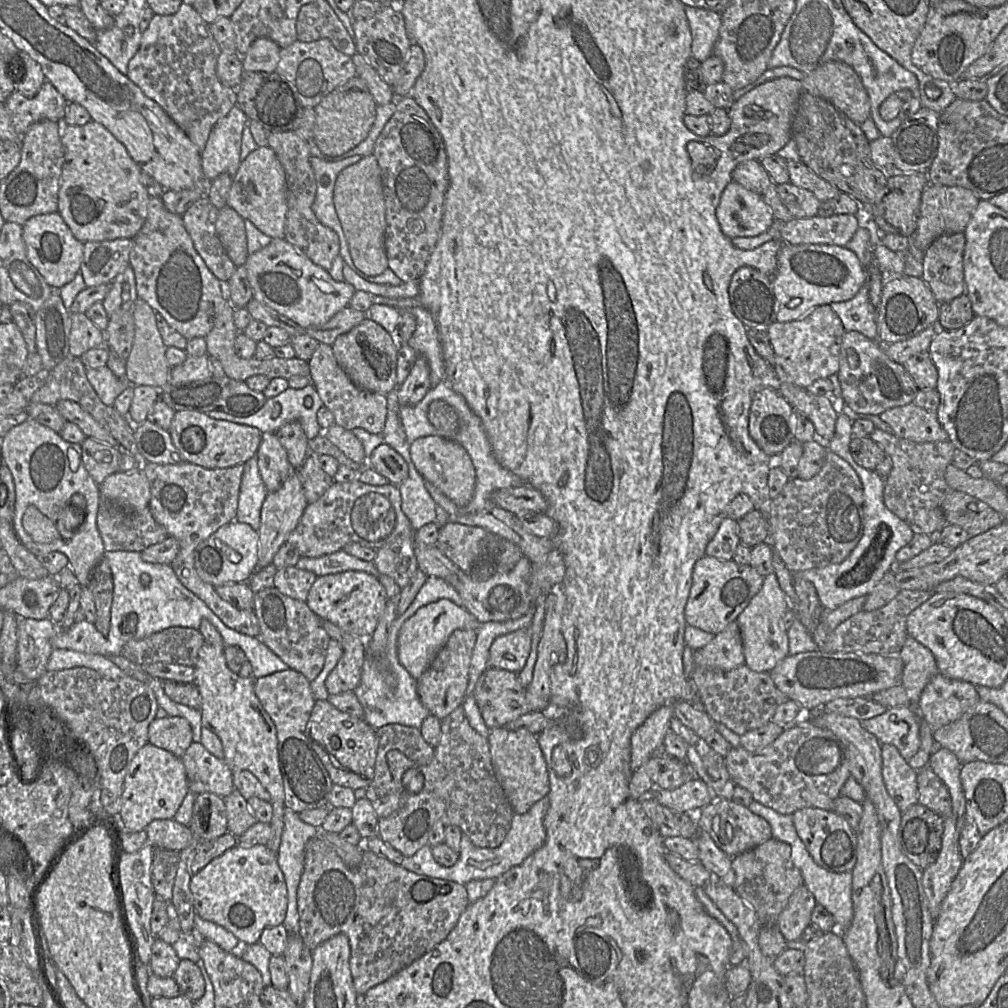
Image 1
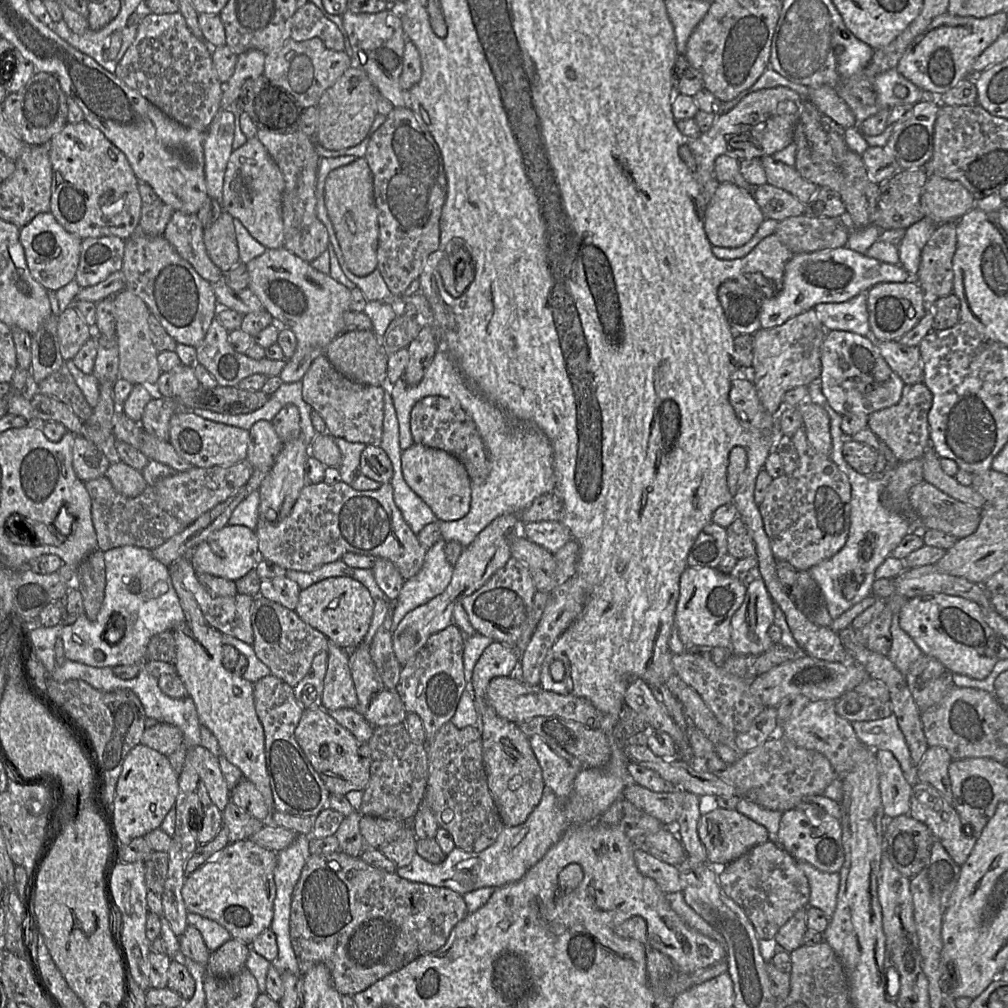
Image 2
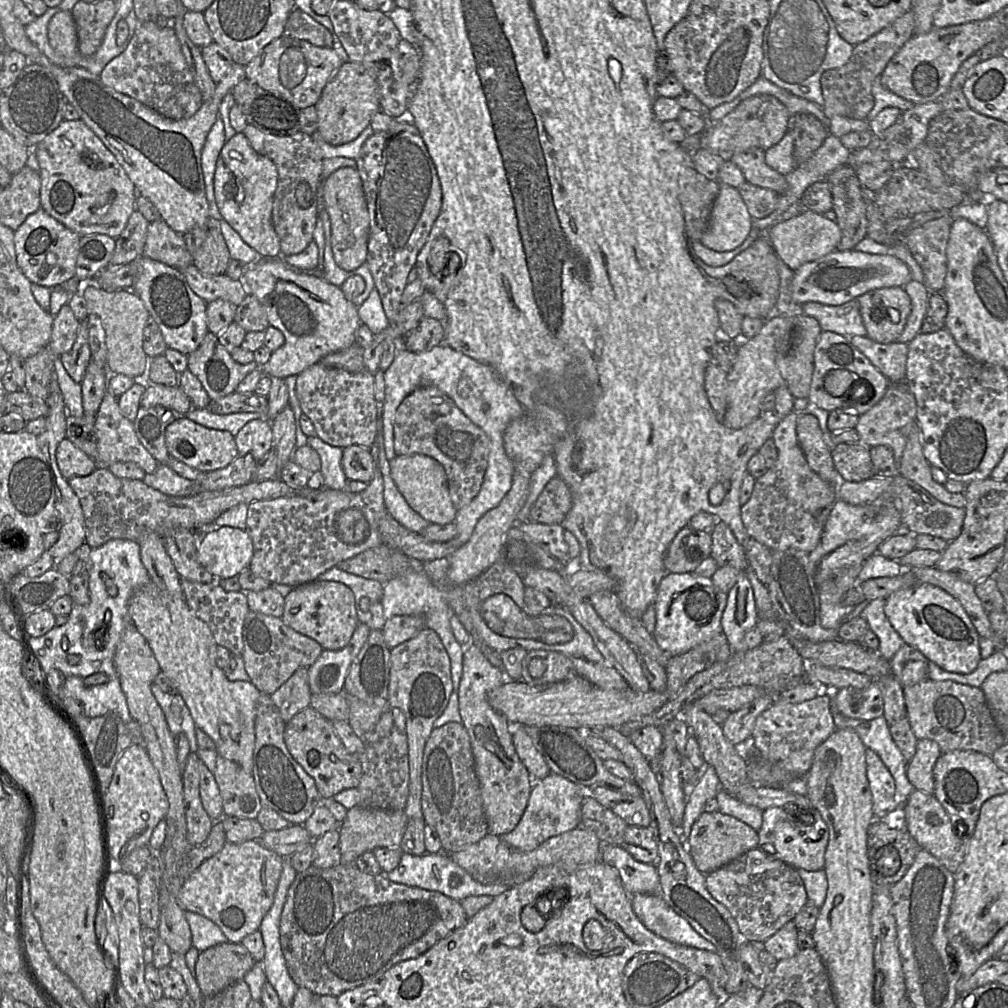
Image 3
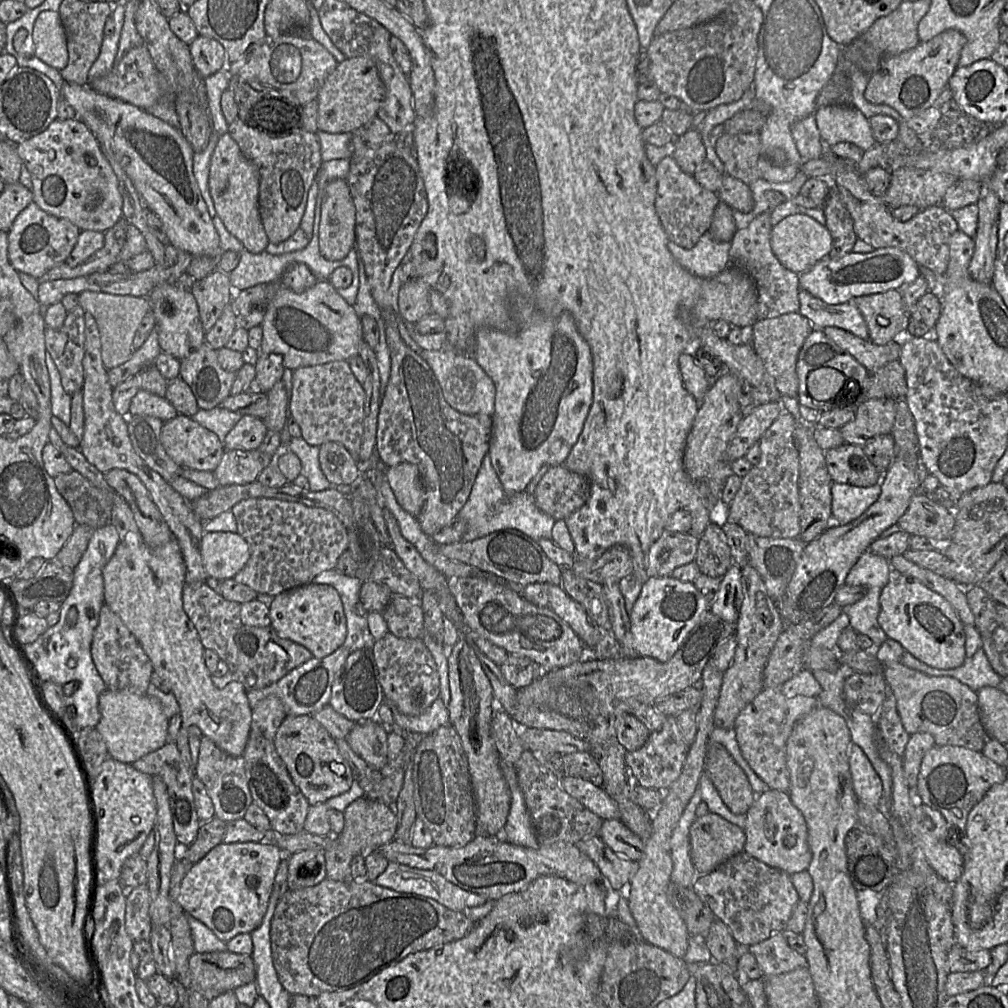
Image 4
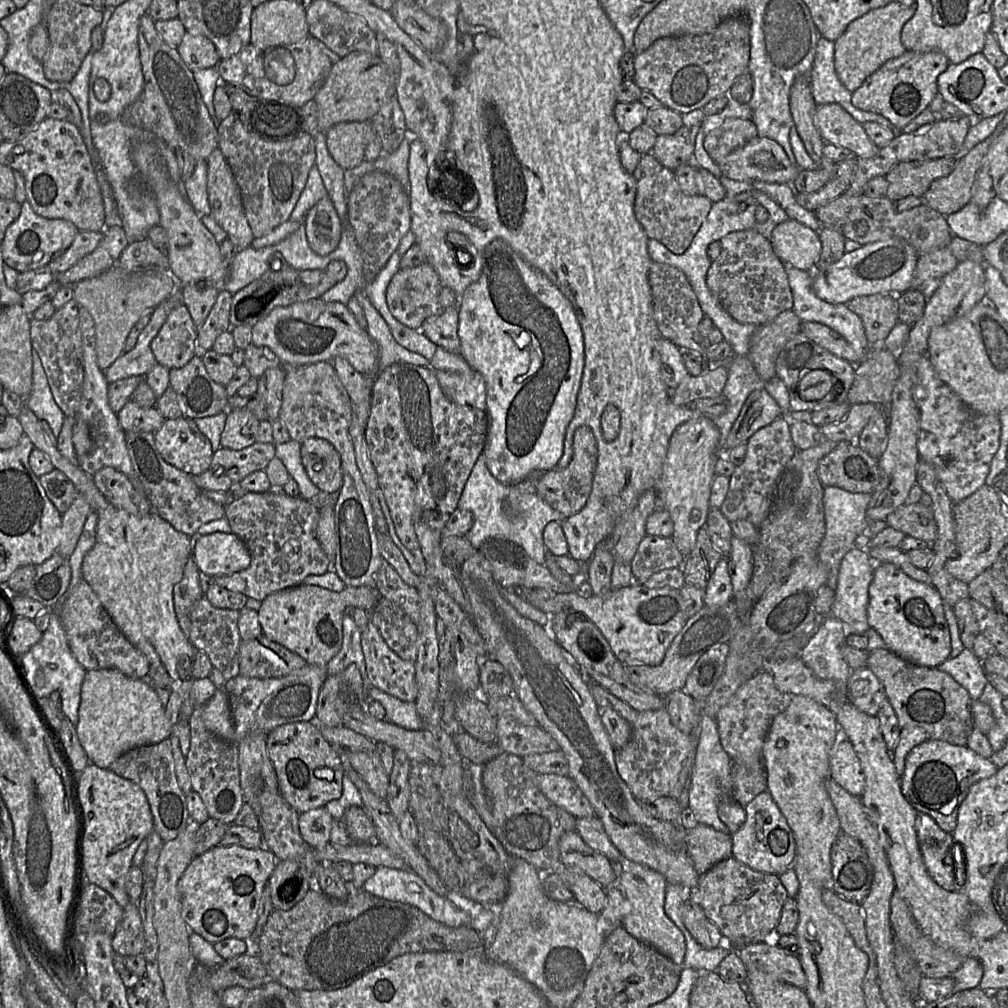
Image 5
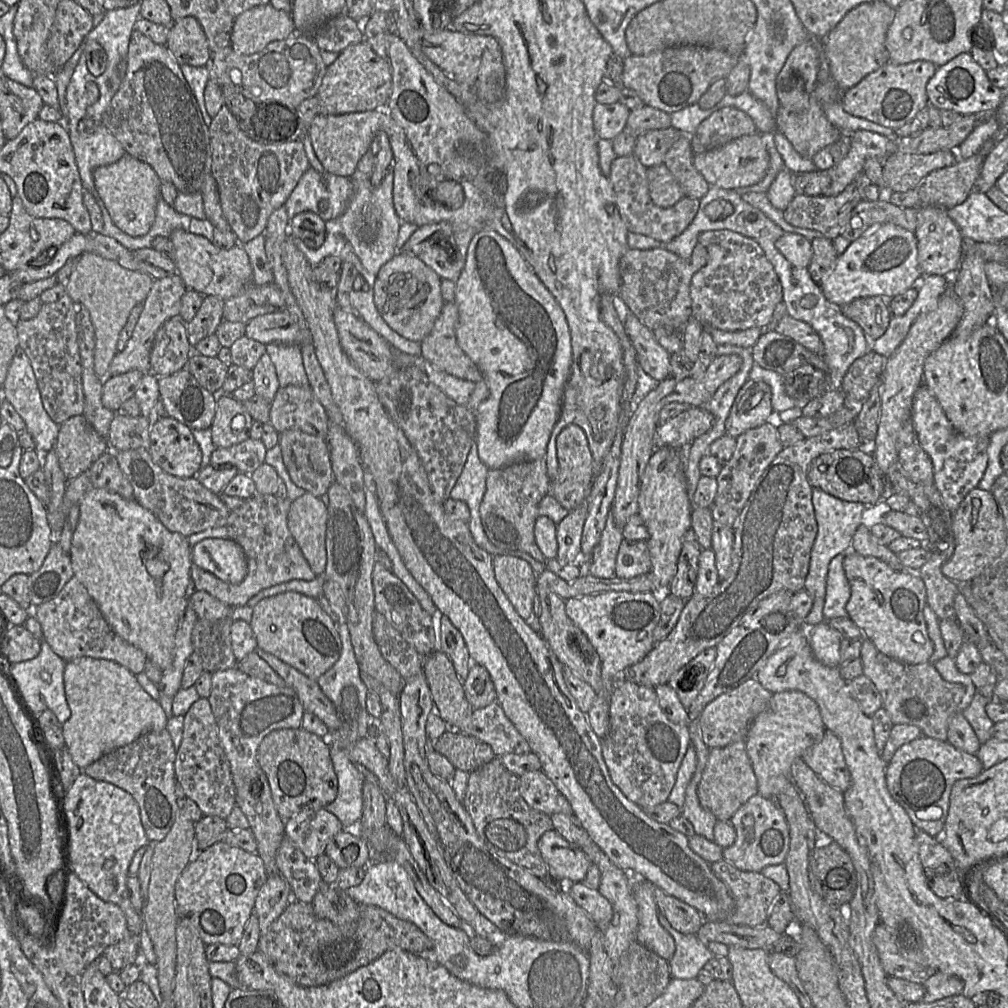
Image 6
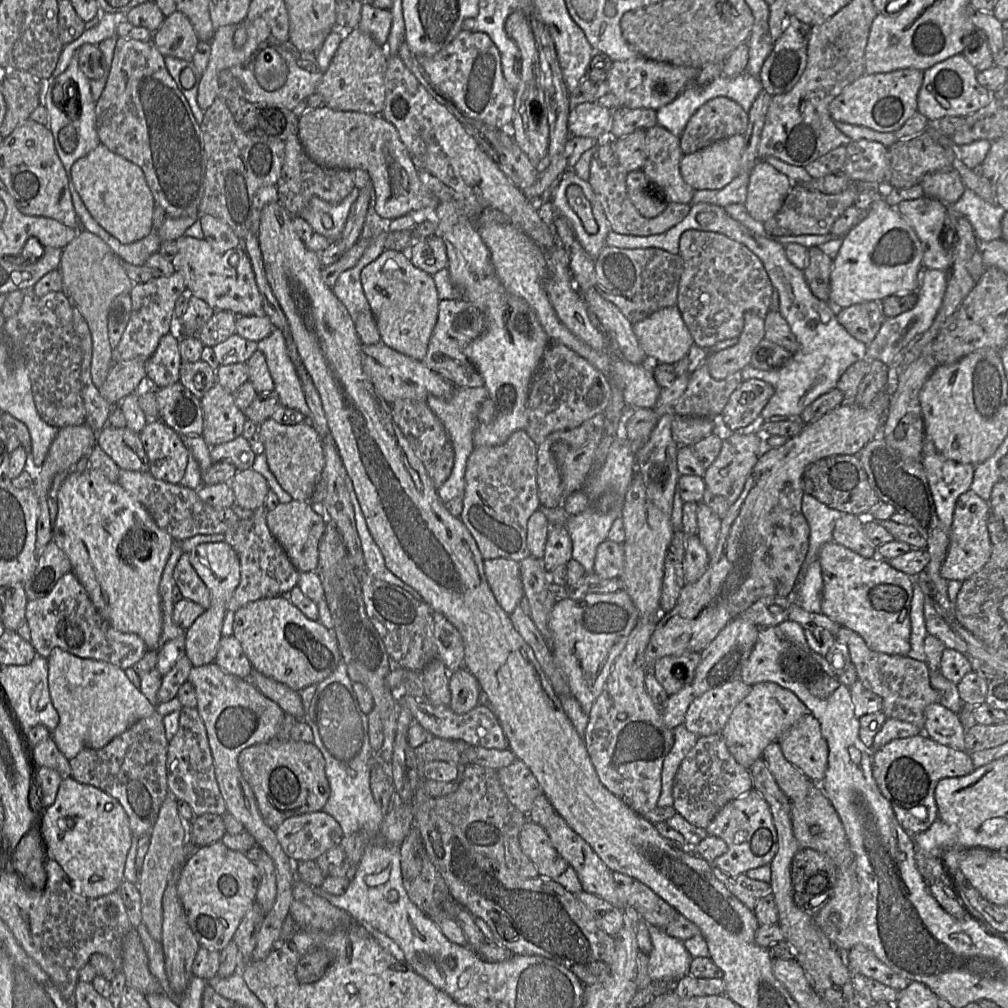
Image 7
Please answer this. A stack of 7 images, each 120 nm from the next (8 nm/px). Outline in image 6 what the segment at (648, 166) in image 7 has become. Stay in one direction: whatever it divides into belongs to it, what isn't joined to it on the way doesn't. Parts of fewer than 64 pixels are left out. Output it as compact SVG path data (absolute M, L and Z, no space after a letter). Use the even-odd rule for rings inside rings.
M681 134L667 151L663 165L679 182L685 197L701 199L709 191L710 184L695 168L693 156L689 135Z

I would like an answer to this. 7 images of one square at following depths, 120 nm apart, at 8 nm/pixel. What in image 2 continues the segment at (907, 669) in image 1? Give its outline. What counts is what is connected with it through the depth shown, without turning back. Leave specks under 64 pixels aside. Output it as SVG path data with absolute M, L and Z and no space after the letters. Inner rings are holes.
M894 616L892 619L890 632L892 644L887 653L887 657L905 676L911 665L923 654L923 652L915 644L913 639L901 629L897 616Z

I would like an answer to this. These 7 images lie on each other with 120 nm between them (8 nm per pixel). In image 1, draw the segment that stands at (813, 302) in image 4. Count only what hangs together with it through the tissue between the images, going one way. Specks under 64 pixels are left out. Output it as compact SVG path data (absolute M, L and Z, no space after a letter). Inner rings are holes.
M869 279L850 300L833 302L832 310L840 318L846 332L860 332L871 340L878 339L877 309L869 297Z

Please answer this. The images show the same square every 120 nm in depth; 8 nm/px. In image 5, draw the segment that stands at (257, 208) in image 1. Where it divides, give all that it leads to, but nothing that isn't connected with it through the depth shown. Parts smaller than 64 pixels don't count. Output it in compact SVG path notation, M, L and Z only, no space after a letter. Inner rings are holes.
M218 147L207 159L207 193L211 209L210 216L227 233L228 238L238 250L250 247L254 236L245 216L240 189L231 168Z

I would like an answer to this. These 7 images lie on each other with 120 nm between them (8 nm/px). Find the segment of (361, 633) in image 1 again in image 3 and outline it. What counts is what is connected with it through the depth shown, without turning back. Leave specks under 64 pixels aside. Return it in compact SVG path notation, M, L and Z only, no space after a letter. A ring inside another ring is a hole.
M321 580L294 587L285 596L281 619L293 630L312 638L329 651L344 648L359 624L352 590L340 582Z

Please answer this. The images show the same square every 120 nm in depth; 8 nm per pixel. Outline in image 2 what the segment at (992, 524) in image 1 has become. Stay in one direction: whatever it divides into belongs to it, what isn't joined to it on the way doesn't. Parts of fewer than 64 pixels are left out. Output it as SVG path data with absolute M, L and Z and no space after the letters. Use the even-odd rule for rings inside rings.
M927 482L910 490L909 501L923 530L938 530L961 539L973 534L979 526L980 509L948 496Z

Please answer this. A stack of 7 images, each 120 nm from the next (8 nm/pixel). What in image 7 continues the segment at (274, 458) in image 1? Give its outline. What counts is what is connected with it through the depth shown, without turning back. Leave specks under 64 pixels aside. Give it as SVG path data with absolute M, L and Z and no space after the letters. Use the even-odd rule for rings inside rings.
M218 382L201 398L203 416L201 437L209 447L241 436L247 417L235 404L231 392Z

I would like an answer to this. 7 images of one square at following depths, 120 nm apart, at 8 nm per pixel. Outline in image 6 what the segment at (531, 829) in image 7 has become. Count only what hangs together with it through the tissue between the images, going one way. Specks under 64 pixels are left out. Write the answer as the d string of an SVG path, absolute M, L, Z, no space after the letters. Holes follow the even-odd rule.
M554 829L546 831L538 848L548 867L548 876L557 880L582 882L592 865L588 856Z

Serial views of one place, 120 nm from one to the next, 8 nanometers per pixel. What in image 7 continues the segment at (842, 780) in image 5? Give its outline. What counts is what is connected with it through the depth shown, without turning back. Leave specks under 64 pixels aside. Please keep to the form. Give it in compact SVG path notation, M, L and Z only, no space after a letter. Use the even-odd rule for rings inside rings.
M807 713L778 740L784 757L814 783L820 783L828 766L828 744L818 720Z

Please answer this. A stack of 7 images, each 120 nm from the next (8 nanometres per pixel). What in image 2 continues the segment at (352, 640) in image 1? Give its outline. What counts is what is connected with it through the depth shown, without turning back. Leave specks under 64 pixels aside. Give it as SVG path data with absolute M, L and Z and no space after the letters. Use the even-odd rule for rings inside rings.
M329 643L328 666L324 678L321 707L326 711L358 707L358 699L349 666L353 649Z

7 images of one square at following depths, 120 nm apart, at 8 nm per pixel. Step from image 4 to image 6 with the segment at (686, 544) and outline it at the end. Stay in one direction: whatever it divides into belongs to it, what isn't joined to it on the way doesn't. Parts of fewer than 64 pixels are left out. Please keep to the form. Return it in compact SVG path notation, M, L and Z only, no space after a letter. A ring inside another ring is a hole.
M623 539L616 557L616 576L632 578L646 574L650 569L651 560L646 540Z

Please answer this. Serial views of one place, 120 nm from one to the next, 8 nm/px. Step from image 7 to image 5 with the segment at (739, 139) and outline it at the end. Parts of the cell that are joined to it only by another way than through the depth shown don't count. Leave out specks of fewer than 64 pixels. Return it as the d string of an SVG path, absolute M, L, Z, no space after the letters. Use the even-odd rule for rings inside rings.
M757 136L745 145L733 150L718 163L722 176L738 181L765 181L771 183L792 183L801 170L792 164L783 147L775 140Z

